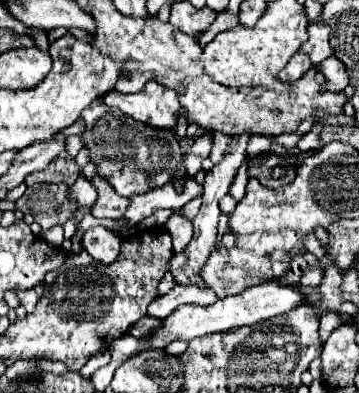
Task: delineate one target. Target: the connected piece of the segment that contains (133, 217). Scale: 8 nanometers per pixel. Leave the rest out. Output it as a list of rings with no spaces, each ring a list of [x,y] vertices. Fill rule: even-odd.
[[[184,176],[182,178],[186,188],[184,188],[184,194],[178,194],[174,188],[172,188],[172,182],[168,182],[166,186],[162,188],[152,188],[144,194],[132,194],[128,200],[130,200],[130,208],[126,208],[124,216],[118,220],[118,224],[112,228],[116,234],[120,232],[120,228],[126,226],[126,222],[132,226],[132,224],[138,224],[140,220],[144,220],[146,216],[150,216],[152,212],[160,210],[160,208],[168,208],[168,210],[178,210],[182,208],[186,202],[190,202],[192,198],[200,196],[202,194],[202,186],[194,180],[194,178],[188,178]]]

